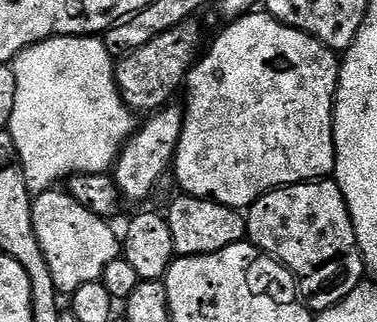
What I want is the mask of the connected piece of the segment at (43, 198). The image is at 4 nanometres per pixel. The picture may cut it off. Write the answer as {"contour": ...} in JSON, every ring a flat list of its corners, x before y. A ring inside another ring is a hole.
{"contour":[[64,189,44,190,33,198,33,231,51,270,51,280,55,280,62,295,71,296,83,284,100,282,103,268,122,257,122,239,109,226,112,225,106,219,87,212]]}

